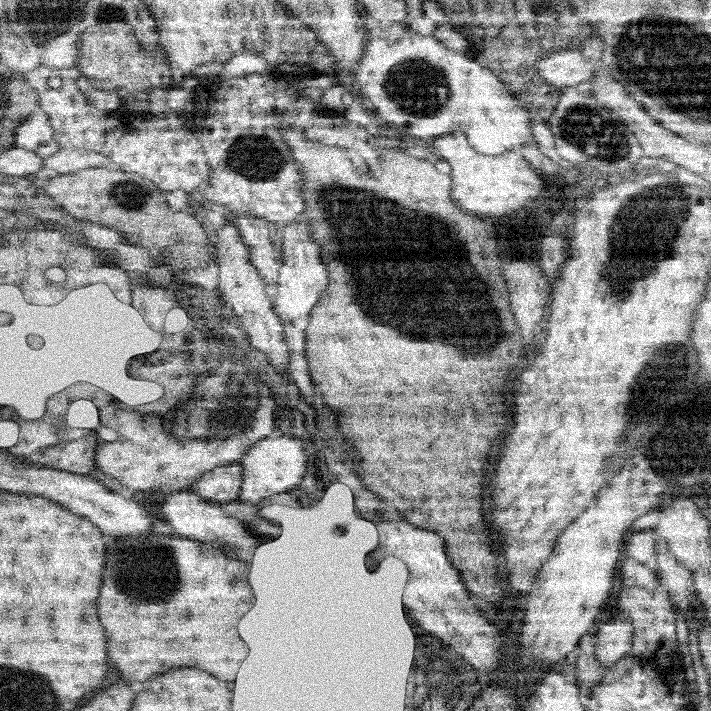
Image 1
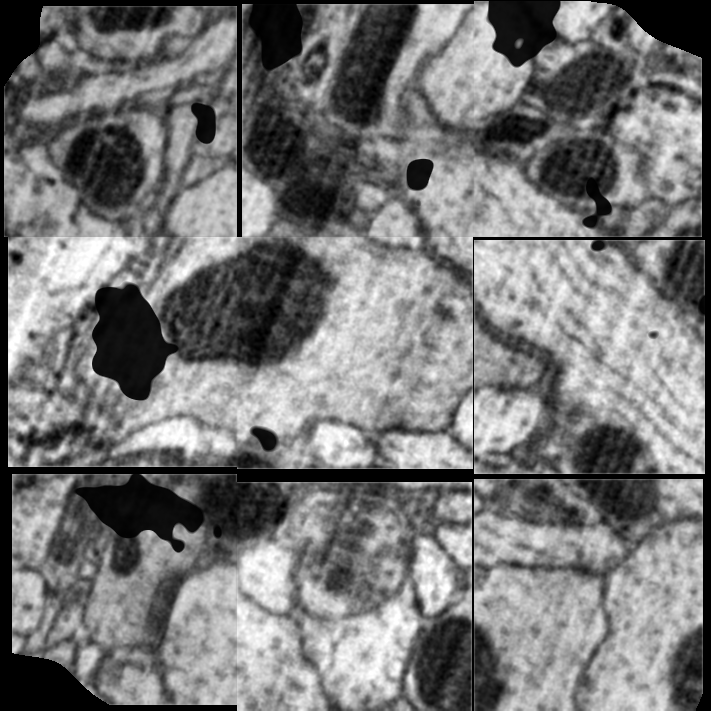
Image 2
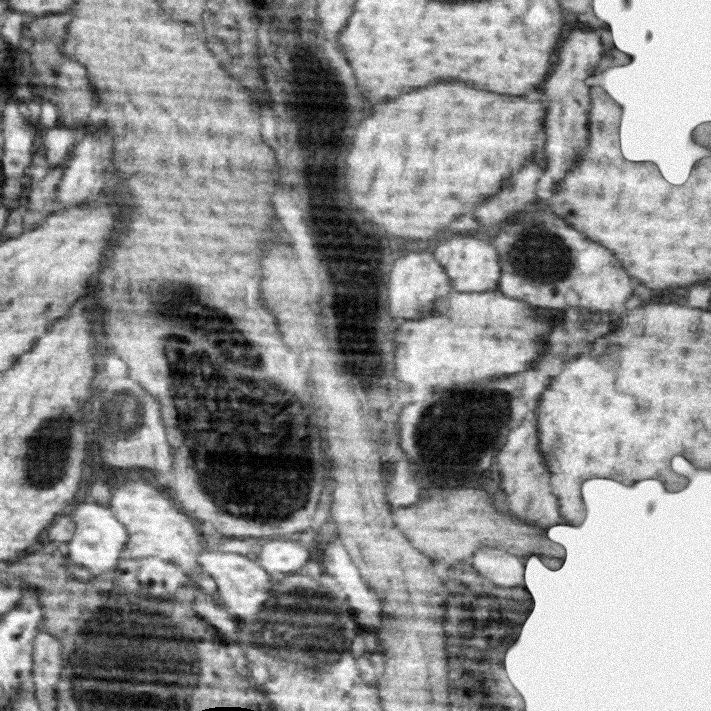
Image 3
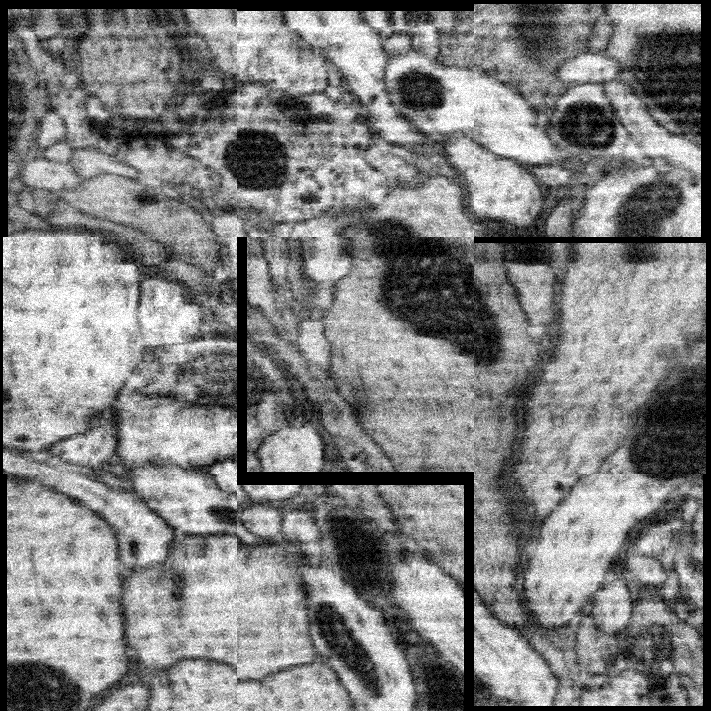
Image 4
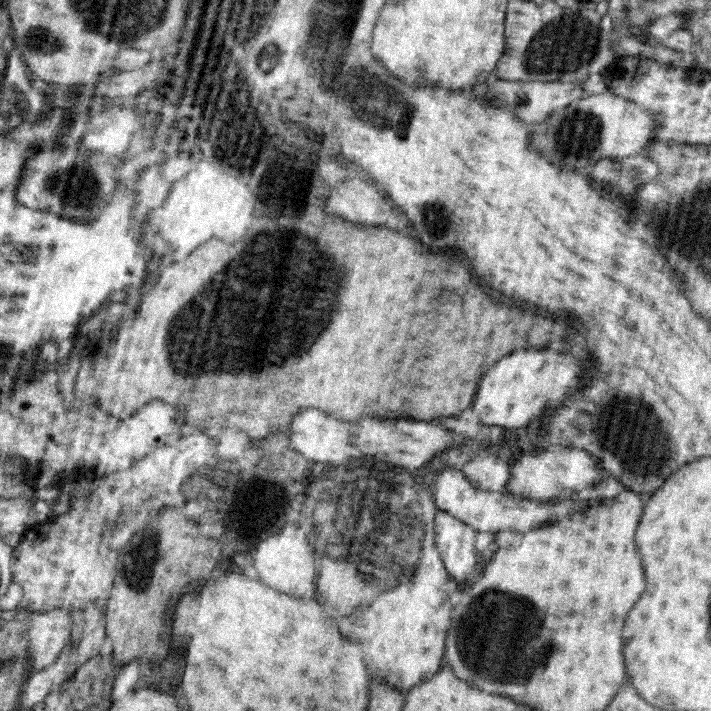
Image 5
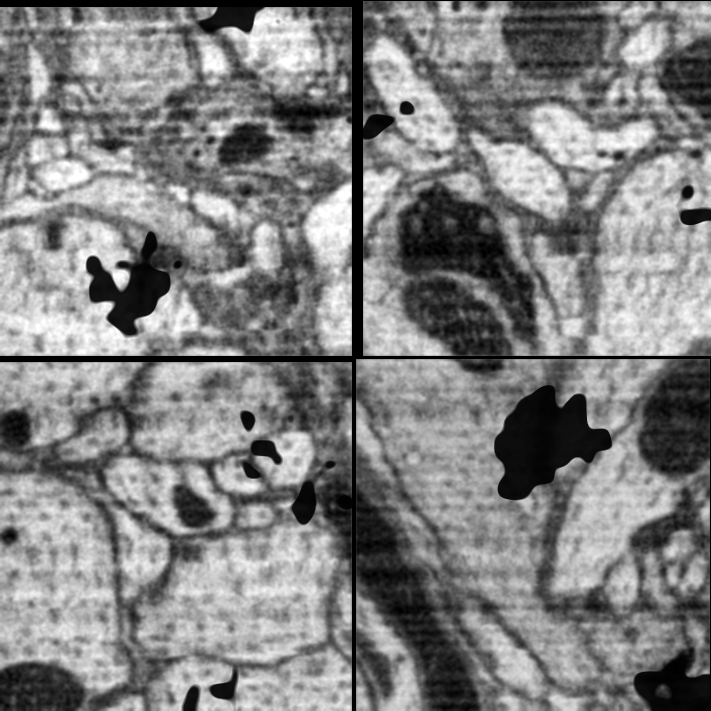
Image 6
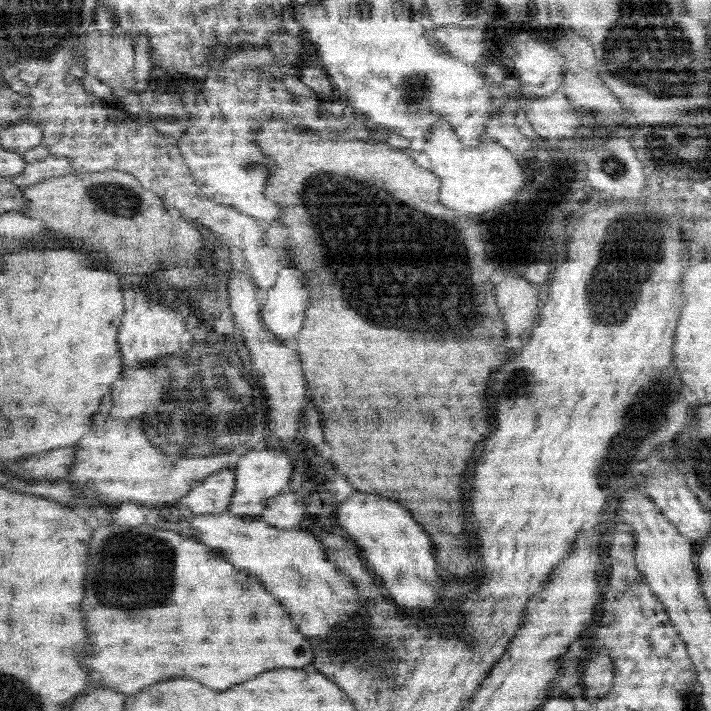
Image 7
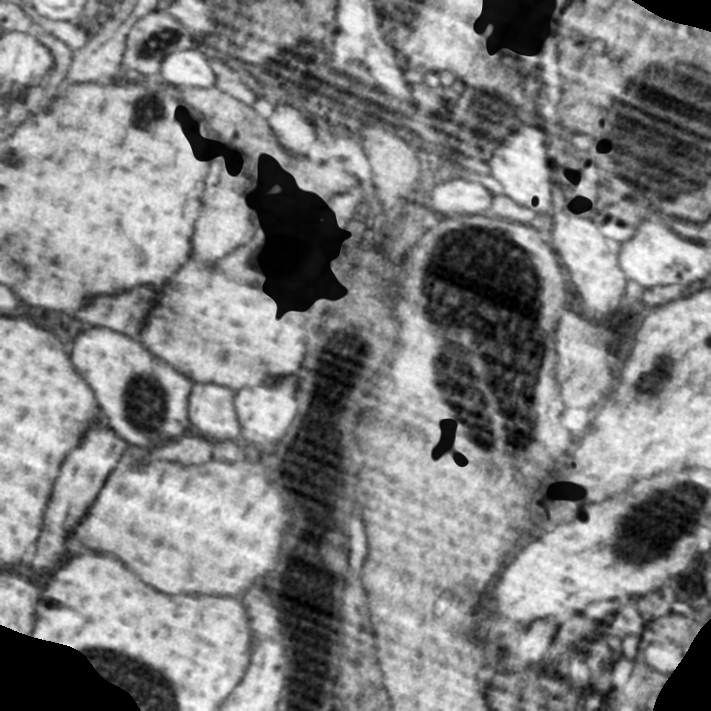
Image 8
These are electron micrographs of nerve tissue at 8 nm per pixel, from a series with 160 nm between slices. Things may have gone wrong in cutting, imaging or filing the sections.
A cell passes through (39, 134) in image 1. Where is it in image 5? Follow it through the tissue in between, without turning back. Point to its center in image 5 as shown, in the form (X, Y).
(52, 628)

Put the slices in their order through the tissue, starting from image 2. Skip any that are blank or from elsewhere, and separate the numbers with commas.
2, 5, 7, 1, 4, 6, 8, 3

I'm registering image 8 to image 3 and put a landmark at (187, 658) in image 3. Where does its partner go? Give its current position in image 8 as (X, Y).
(614, 124)

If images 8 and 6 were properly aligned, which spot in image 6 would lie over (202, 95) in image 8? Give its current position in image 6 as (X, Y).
(105, 187)

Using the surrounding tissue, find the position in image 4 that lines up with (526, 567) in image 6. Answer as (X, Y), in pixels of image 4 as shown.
(519, 559)

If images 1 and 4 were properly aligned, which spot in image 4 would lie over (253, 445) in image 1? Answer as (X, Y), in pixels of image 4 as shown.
(262, 442)

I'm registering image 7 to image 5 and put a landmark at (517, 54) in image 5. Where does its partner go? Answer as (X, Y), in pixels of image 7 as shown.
(690, 428)

